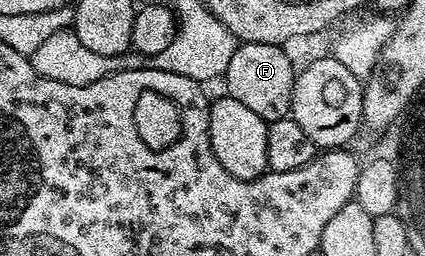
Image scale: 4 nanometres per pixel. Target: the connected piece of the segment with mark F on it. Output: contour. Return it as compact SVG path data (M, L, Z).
M239 43L222 79L227 97L246 104L250 112L262 116L267 123L289 117L298 70L292 67L292 58L286 51L284 46L274 44Z

